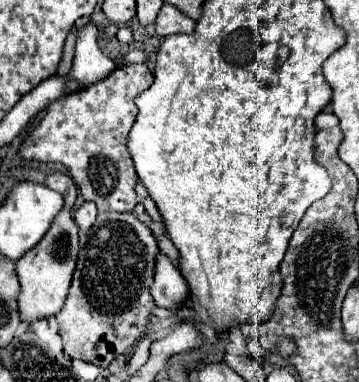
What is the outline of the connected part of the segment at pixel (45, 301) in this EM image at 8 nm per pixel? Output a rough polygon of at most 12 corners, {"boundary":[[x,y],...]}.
{"boundary":[[64,172],[44,184],[66,204],[44,238],[16,262],[20,320],[62,310],[78,260],[70,214],[76,184]]}

